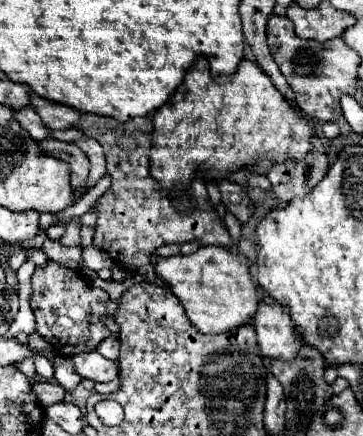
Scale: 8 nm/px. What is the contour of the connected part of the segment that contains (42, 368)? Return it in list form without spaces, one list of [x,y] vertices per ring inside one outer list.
[[[34,355],[34,359],[36,359],[36,373],[44,379],[52,379],[54,377],[52,363],[46,357],[40,357],[40,355]]]

